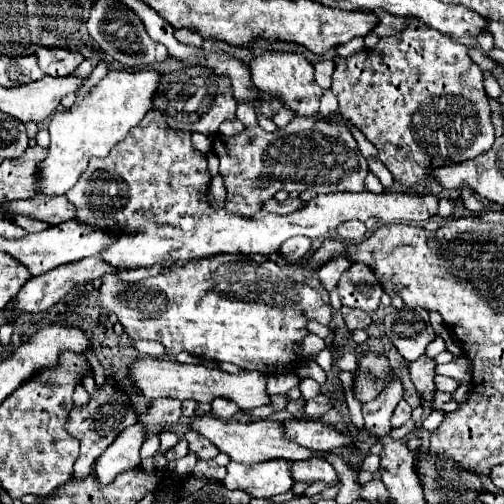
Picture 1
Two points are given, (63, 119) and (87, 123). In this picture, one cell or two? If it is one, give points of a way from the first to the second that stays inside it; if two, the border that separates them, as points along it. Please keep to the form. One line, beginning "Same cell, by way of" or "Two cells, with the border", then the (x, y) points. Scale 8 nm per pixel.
Same cell, by way of (75, 121)

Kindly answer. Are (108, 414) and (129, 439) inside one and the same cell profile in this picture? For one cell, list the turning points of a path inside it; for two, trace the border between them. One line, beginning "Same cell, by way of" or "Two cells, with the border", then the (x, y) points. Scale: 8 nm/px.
Two cells, with the border (92, 472), (96, 460), (118, 437), (118, 434), (137, 423)

